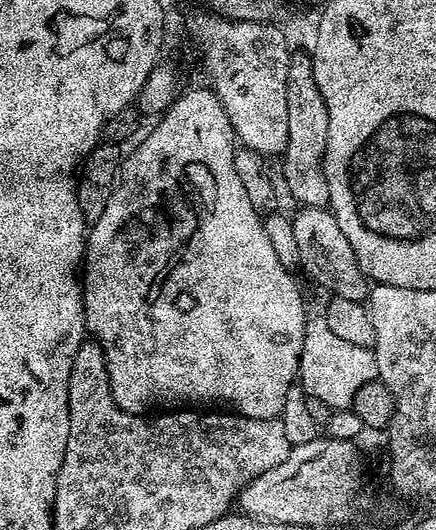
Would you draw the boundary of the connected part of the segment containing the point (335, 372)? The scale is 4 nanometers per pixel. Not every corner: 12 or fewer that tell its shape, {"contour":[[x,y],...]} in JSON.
{"contour":[[308,317],[297,377],[306,395],[347,408],[378,379],[371,348]]}

